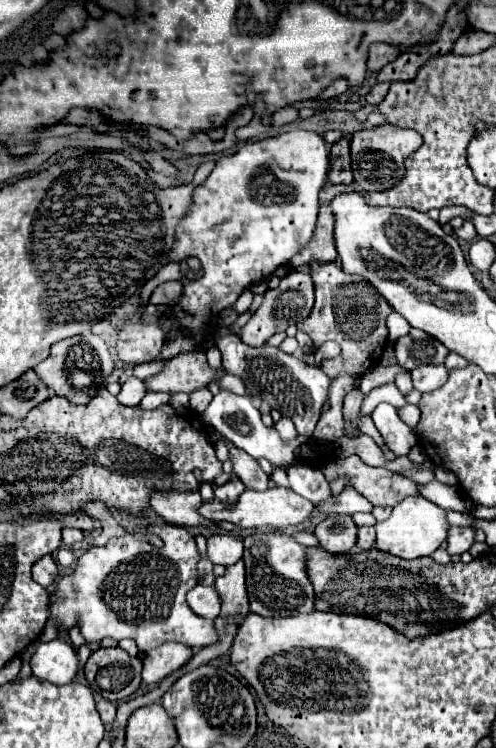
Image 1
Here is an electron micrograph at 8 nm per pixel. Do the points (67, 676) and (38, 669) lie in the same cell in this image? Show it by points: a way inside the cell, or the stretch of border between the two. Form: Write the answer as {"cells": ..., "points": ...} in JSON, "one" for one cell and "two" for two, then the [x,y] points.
{"cells":"one","points":[[58,668]]}

